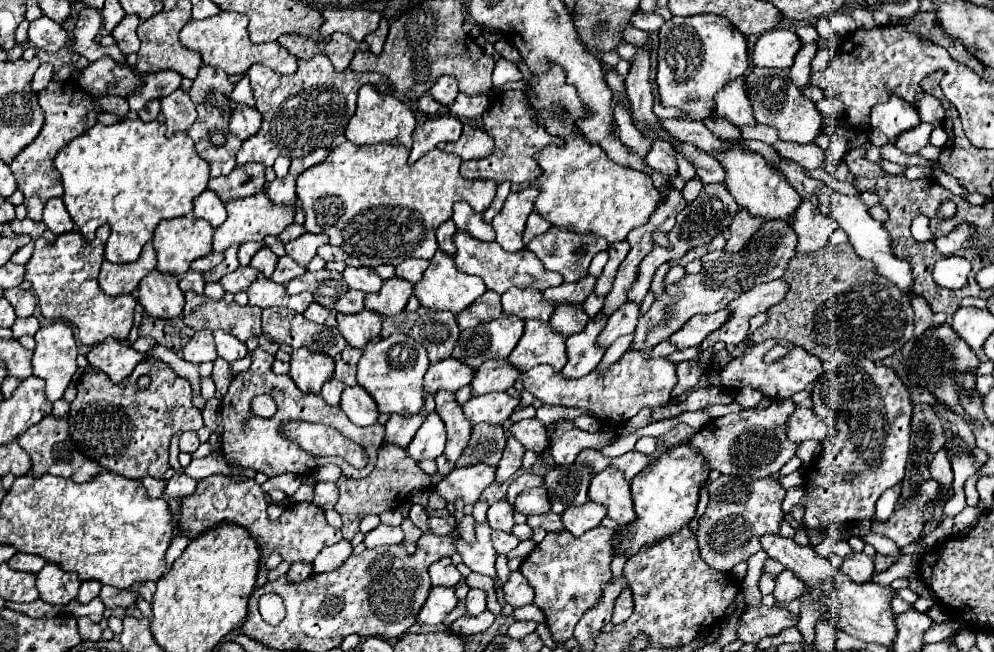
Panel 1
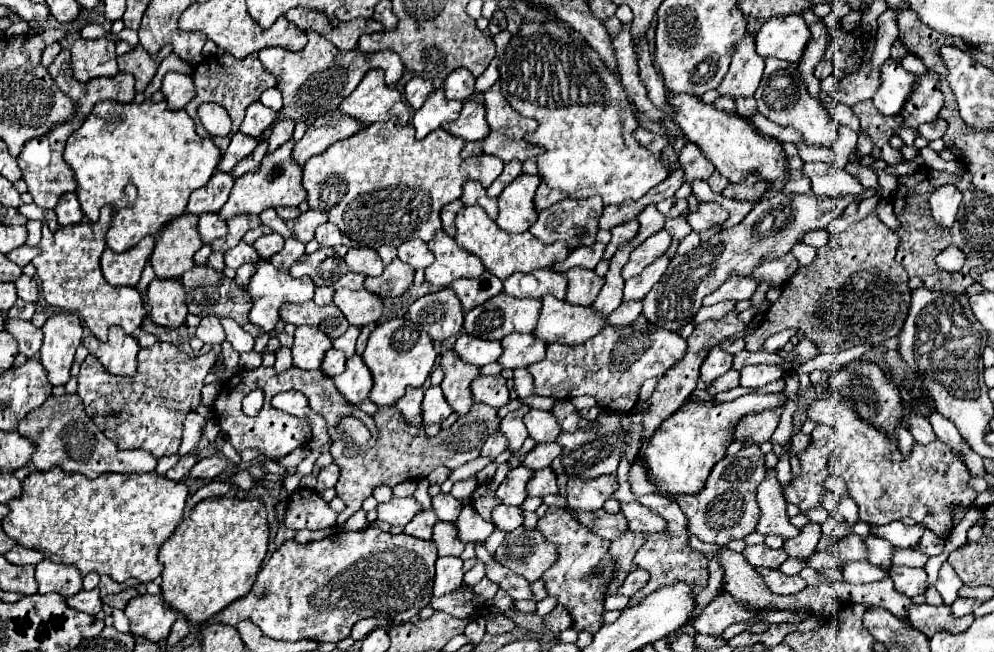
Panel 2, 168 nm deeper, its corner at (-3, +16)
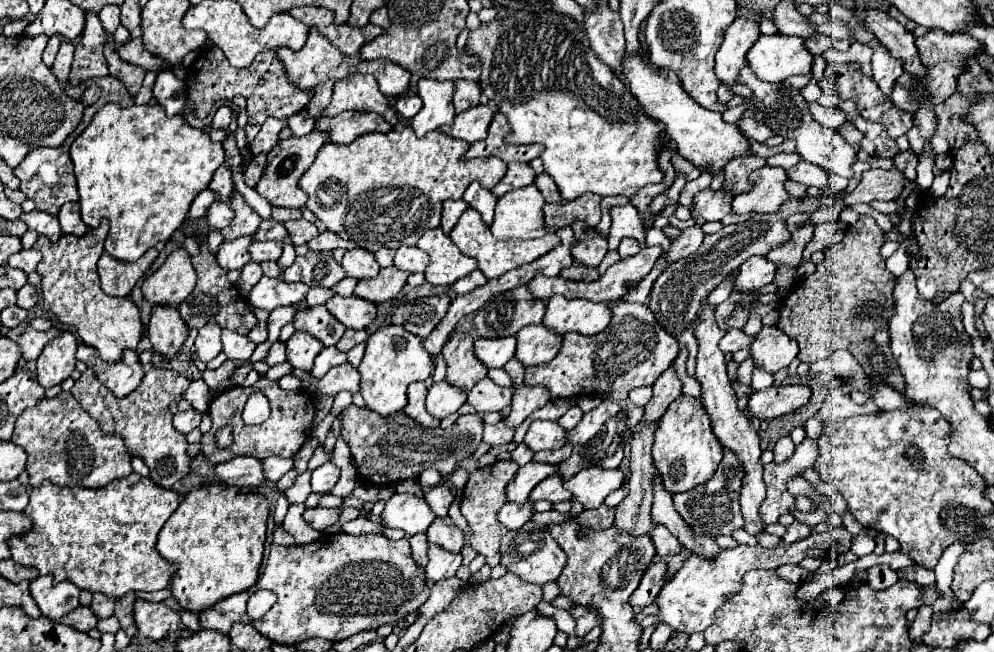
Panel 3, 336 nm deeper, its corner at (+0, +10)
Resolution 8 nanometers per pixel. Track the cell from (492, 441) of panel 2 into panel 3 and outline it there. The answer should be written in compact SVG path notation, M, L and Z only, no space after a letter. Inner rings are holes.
M501 420L501 422L495 424L495 426L485 426L483 440L487 440L491 446L499 446L499 444L511 442L511 440L513 440L513 434L515 434L515 428L507 426L505 420Z

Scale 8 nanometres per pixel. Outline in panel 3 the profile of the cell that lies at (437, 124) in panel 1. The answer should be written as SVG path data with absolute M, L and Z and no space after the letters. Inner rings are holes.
M419 80L419 96L423 100L421 112L411 120L411 128L417 136L425 136L431 130L437 130L439 126L449 126L453 122L453 94L455 84L445 80Z

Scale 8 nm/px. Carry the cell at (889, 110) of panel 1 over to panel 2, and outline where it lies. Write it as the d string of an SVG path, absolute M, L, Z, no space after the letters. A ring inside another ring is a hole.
M886 60L882 64L882 82L872 102L884 116L898 116L914 92L914 74L904 70L900 64Z

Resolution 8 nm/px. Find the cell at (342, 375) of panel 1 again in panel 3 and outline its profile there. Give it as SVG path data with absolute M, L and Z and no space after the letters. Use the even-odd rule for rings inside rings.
M345 330L343 338L337 342L337 348L341 352L349 352L355 344L365 342L365 340L367 340L367 332L365 330Z

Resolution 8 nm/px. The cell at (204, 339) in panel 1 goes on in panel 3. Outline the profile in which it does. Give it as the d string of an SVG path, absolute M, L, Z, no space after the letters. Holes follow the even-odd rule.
M207 324L199 328L199 336L195 340L195 352L201 362L213 360L221 352L221 328L215 324Z

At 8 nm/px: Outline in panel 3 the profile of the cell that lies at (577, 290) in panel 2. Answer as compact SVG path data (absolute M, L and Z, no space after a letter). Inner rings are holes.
M573 262L569 268L563 268L559 272L559 276L567 278L567 280L595 280L595 278L599 278L599 270Z

